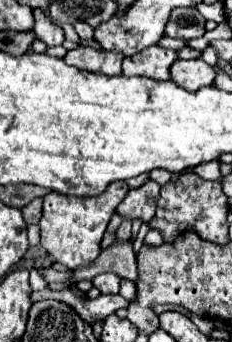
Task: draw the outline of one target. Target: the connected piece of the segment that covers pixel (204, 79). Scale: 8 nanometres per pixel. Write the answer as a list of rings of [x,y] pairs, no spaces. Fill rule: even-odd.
[[[177,59],[171,65],[171,79],[189,91],[197,91],[201,87],[213,85],[215,73],[211,65],[207,65],[203,59],[193,59],[193,61],[181,61]]]

